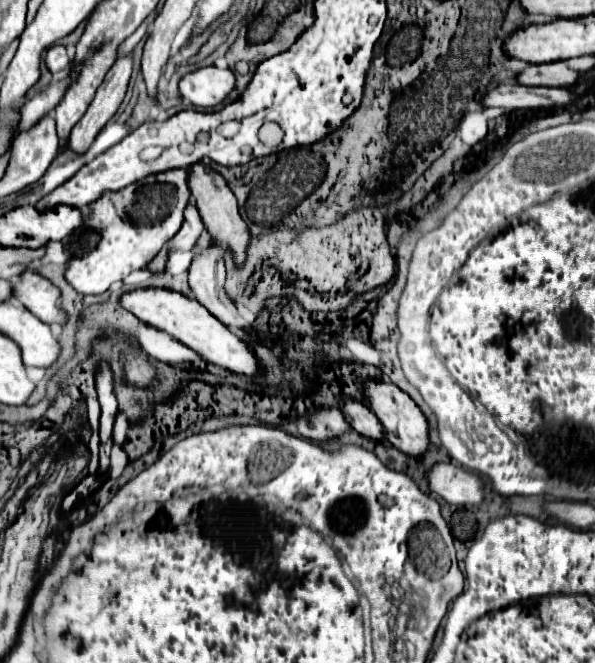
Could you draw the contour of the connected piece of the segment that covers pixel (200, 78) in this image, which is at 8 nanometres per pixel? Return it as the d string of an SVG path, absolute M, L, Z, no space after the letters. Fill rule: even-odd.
M202 67L184 75L178 89L180 97L196 107L216 107L234 89L234 73L230 69Z

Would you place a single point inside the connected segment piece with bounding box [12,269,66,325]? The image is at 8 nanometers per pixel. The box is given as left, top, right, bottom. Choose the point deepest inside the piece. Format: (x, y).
(38, 295)

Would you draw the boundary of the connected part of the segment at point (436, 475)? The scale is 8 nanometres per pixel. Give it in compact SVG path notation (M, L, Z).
M444 461L432 465L428 473L428 487L448 503L472 505L480 503L480 499L484 497L482 483L476 475Z

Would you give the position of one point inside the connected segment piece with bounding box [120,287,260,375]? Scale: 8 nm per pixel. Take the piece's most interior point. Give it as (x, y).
(170, 311)

